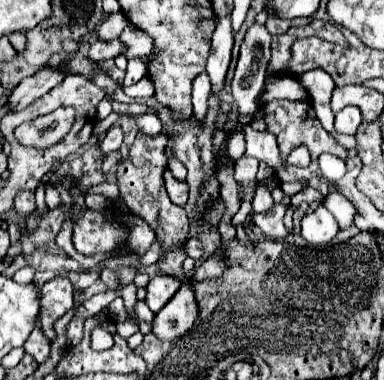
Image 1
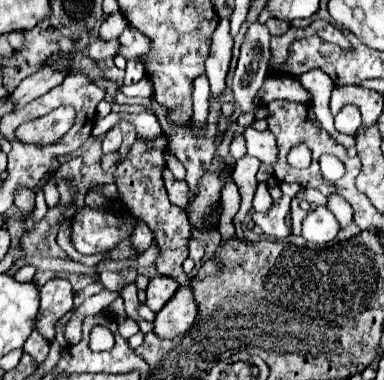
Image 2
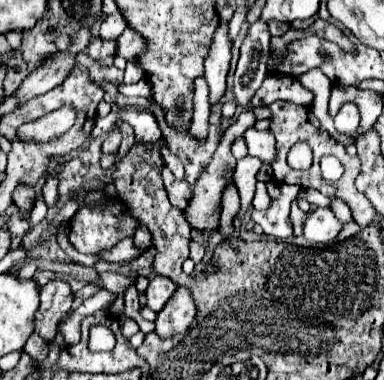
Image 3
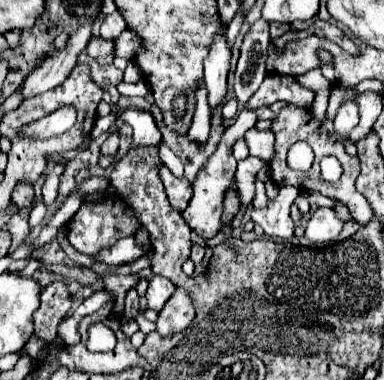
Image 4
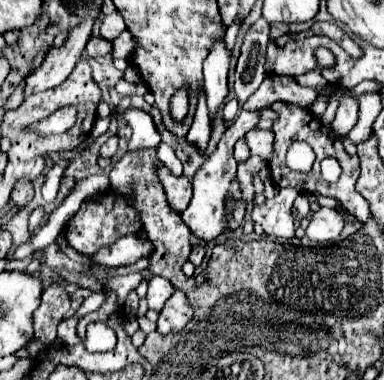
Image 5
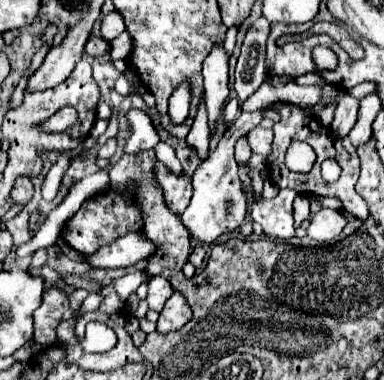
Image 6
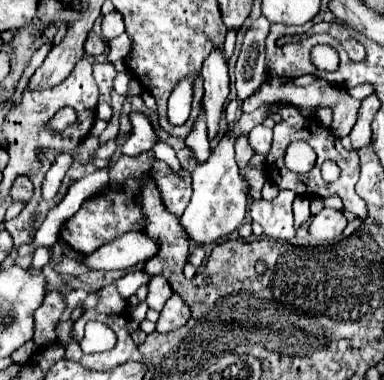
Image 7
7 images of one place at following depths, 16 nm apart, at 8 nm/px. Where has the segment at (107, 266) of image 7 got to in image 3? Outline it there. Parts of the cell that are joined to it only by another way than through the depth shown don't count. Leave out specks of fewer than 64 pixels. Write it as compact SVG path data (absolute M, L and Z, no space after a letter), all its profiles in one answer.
M124 238L112 250L102 252L102 260L106 262L122 262L122 260L138 258L138 256L140 256L140 250L132 244L132 238Z

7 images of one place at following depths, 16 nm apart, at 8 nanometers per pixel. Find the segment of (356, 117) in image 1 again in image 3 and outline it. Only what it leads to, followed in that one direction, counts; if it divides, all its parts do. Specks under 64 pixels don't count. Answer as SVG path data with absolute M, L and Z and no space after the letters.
M344 104L340 112L334 116L334 126L338 132L352 134L358 128L358 124L360 124L360 112L356 104Z

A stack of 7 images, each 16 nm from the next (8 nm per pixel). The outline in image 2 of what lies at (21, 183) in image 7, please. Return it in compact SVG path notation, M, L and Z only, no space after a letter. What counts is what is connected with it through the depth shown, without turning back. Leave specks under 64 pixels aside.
M20 190L16 192L14 196L14 208L18 210L20 216L30 216L32 210L34 210L34 192L28 192L28 190Z

